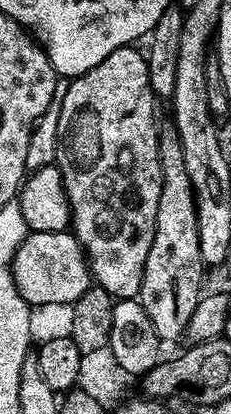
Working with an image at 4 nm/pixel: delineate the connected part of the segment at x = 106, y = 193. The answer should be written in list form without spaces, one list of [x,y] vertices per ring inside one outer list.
[[[136,47],[120,48],[99,66],[87,70],[82,76],[72,77],[67,96],[63,98],[63,106],[59,115],[56,165],[61,169],[63,186],[69,199],[69,215],[71,217],[71,231],[81,243],[85,252],[85,259],[89,262],[89,271],[95,284],[117,300],[131,300],[140,297],[143,270],[147,262],[147,254],[151,254],[151,242],[155,238],[155,214],[159,214],[159,194],[161,193],[161,155],[159,154],[159,127],[153,117],[153,94],[151,82],[148,78],[148,62],[144,55],[137,53]]]

